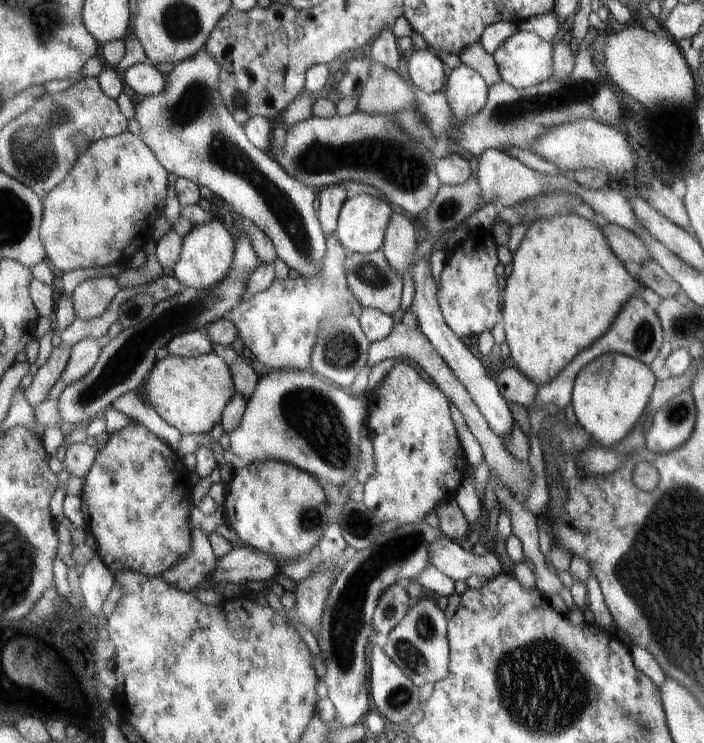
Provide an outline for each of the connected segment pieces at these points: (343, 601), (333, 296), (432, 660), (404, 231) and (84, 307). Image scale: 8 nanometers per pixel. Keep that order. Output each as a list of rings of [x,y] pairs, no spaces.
[[[424,521],[399,526],[373,539],[370,548],[358,551],[336,577],[328,604],[325,604],[324,620],[315,633],[326,670],[323,682],[328,688],[328,698],[336,708],[336,723],[354,726],[364,720],[372,705],[369,645],[377,638],[373,618],[383,592],[392,585],[413,581],[425,572],[430,564],[430,546],[443,536],[439,527],[433,528]]]
[[[336,235],[328,236],[327,242],[328,252],[324,264],[321,264],[323,276],[319,276],[319,280],[305,280],[301,276],[295,280],[276,279],[268,290],[257,294],[253,300],[243,302],[228,315],[233,324],[237,324],[239,339],[265,367],[275,370],[312,370],[313,350],[320,339],[321,322],[325,318],[349,316],[361,311],[359,300],[349,288],[345,270],[349,253]]]
[[[422,597],[410,608],[408,615],[393,632],[382,639],[384,652],[392,658],[393,663],[408,676],[419,688],[427,682],[436,682],[446,679],[450,675],[451,647],[448,637],[449,618],[433,600]]]
[[[395,209],[382,250],[389,264],[401,274],[407,272],[413,264],[417,252],[417,230],[413,222],[405,214],[401,214],[399,209]]]
[[[99,276],[83,281],[71,292],[74,300],[76,318],[91,321],[105,314],[115,294],[123,289],[117,278]]]

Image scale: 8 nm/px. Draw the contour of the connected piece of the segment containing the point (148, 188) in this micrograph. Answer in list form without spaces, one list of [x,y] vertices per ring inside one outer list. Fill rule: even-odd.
[[[125,132],[91,143],[73,166],[73,171],[43,200],[44,221],[40,227],[40,236],[48,258],[61,273],[129,265],[133,256],[145,249],[150,241],[157,242],[157,224],[165,220],[167,186],[168,170],[139,134]]]

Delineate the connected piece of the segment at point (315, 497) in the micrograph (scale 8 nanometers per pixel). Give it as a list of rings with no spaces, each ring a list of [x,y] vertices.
[[[277,460],[251,463],[235,471],[222,508],[224,522],[235,530],[239,543],[257,548],[277,560],[296,561],[299,556],[310,553],[324,539],[325,530],[331,524],[327,517],[327,496],[317,478],[293,464]]]

